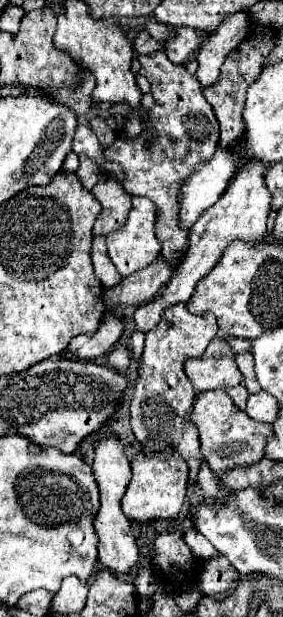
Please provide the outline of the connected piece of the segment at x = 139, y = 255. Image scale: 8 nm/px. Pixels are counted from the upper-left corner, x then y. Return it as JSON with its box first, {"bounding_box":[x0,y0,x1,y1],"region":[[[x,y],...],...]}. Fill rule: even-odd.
{"bounding_box":[107,197,161,277],"region":[[[133,197],[133,209],[129,211],[129,219],[127,219],[125,227],[109,233],[109,237],[107,237],[109,257],[111,257],[113,265],[117,267],[117,271],[121,273],[121,277],[129,277],[137,269],[151,265],[161,255],[161,243],[157,241],[157,235],[155,235],[155,223],[157,223],[155,203],[145,197]]]}

